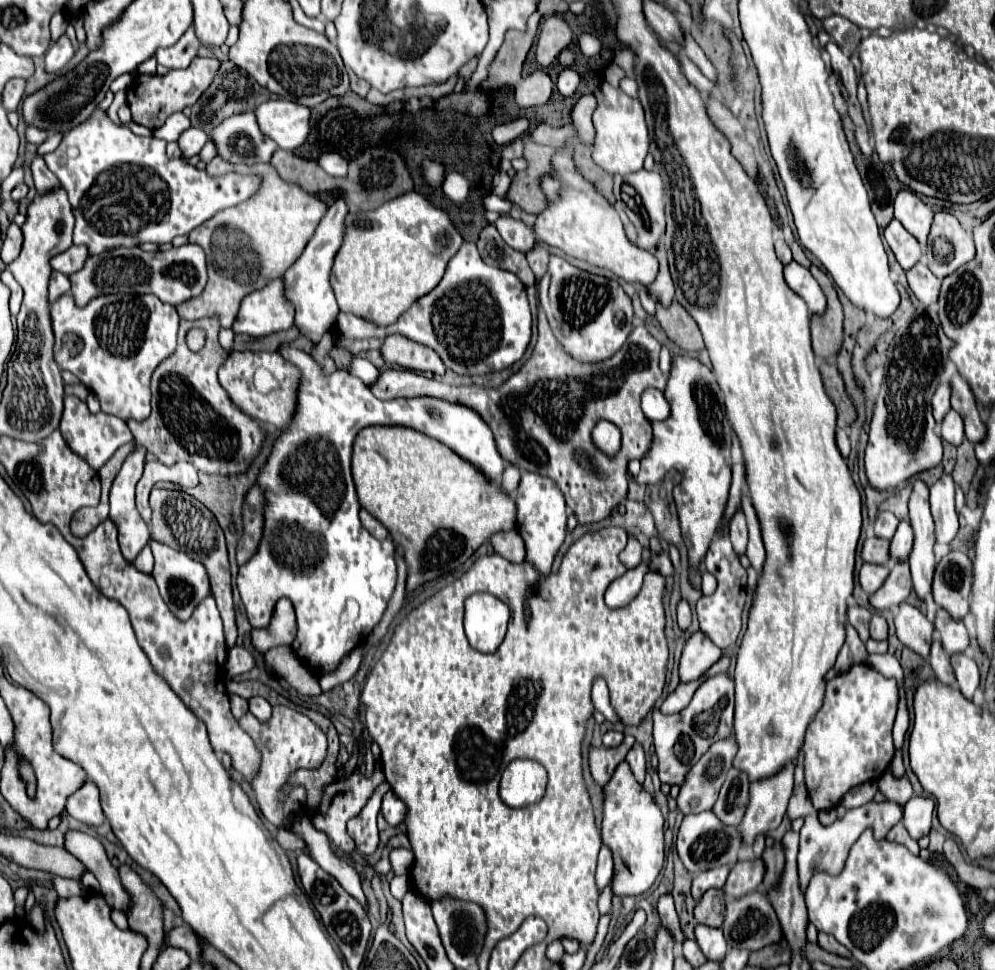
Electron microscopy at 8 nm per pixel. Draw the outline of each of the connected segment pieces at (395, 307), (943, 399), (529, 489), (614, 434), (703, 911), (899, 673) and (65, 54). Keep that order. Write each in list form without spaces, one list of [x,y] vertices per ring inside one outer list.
[[[405,192],[403,196],[389,200],[371,212],[347,214],[345,224],[347,236],[335,256],[331,272],[331,284],[335,290],[337,304],[341,312],[357,314],[381,326],[397,322],[399,316],[405,314],[413,306],[413,302],[417,302],[417,298],[429,294],[429,290],[433,290],[437,282],[441,282],[447,262],[457,254],[459,246],[463,244],[463,238],[449,220],[447,212],[435,208],[417,192]]]
[[[941,382],[937,392],[935,392],[935,396],[933,396],[933,416],[935,416],[937,422],[941,422],[943,416],[951,410],[951,406],[949,406],[949,394],[951,394],[949,382]]]
[[[523,472],[515,500],[517,500],[519,534],[525,540],[527,560],[533,562],[539,572],[549,574],[553,558],[565,540],[567,514],[565,514],[565,500],[561,498],[561,490],[557,490],[557,486],[551,478],[543,478],[537,474]]]
[[[597,422],[597,426],[593,428],[593,442],[609,456],[613,456],[619,448],[621,448],[621,432],[617,430],[617,426],[613,426],[611,422]]]
[[[721,888],[707,890],[695,908],[695,920],[713,928],[721,928],[725,912],[725,892]]]
[[[871,654],[869,666],[879,670],[887,678],[895,678],[897,686],[903,684],[903,670],[901,670],[901,664],[897,662],[895,656],[891,656],[891,654]]]
[[[63,34],[45,54],[45,72],[59,74],[71,58],[73,58],[73,48],[71,48],[69,38]]]

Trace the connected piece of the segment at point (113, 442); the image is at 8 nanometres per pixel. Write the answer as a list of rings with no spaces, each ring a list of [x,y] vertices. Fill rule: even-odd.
[[[65,396],[65,410],[63,410],[59,430],[61,430],[63,438],[65,438],[65,442],[69,444],[69,448],[75,454],[79,454],[89,466],[93,466],[97,471],[113,456],[113,452],[121,444],[133,440],[127,424],[121,418],[111,416],[111,414],[105,414],[105,412],[97,412],[93,416],[89,412],[87,404],[83,400],[75,398],[75,396]]]

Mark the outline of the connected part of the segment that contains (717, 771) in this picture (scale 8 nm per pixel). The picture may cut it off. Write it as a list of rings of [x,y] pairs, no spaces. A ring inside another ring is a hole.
[[[731,738],[715,742],[705,756],[687,772],[681,792],[677,796],[677,808],[683,816],[711,810],[717,794],[725,782],[725,774],[731,770],[731,760],[737,752],[737,744]]]

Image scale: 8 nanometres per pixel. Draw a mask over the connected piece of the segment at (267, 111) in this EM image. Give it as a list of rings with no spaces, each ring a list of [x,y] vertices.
[[[272,98],[255,110],[255,116],[261,132],[273,138],[283,150],[299,148],[309,136],[311,110],[297,102]]]

